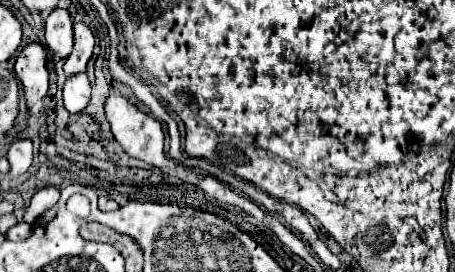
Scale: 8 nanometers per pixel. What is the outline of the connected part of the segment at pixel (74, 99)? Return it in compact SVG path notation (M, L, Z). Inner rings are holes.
M85 73L69 77L63 87L63 103L69 113L79 113L91 99L91 83Z

